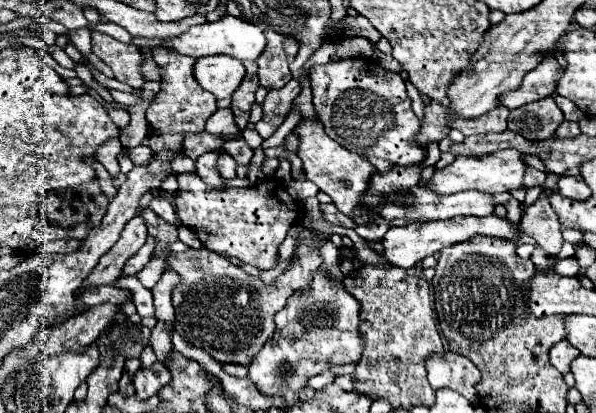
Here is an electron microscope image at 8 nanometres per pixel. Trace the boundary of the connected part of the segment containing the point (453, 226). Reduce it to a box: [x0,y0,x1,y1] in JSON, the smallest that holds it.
[380,214,520,270]

